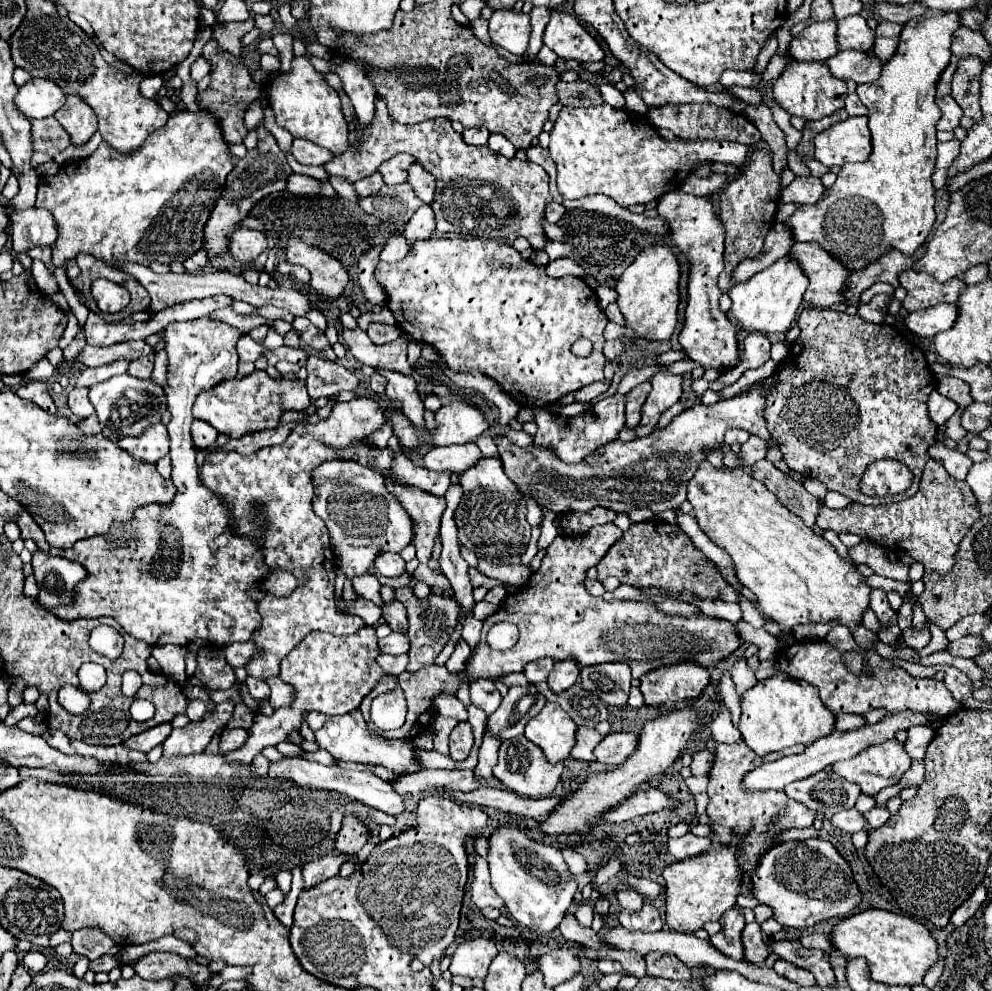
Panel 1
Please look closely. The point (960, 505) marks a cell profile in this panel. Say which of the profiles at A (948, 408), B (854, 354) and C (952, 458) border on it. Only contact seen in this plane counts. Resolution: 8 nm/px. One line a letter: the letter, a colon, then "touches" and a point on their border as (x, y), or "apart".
A: apart
B: touches (898, 500)
C: touches (946, 470)

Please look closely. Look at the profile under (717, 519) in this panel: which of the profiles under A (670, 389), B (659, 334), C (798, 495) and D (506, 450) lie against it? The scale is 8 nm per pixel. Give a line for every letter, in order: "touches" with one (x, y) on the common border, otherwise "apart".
A: apart
B: apart
C: touches (777, 499)
D: touches (691, 478)

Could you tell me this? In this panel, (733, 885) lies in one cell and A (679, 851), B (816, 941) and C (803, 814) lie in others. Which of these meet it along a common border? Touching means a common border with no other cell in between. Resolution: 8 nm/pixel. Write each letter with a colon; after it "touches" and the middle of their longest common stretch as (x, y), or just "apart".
A: touches (694, 857)
B: apart
C: touches (737, 861)

